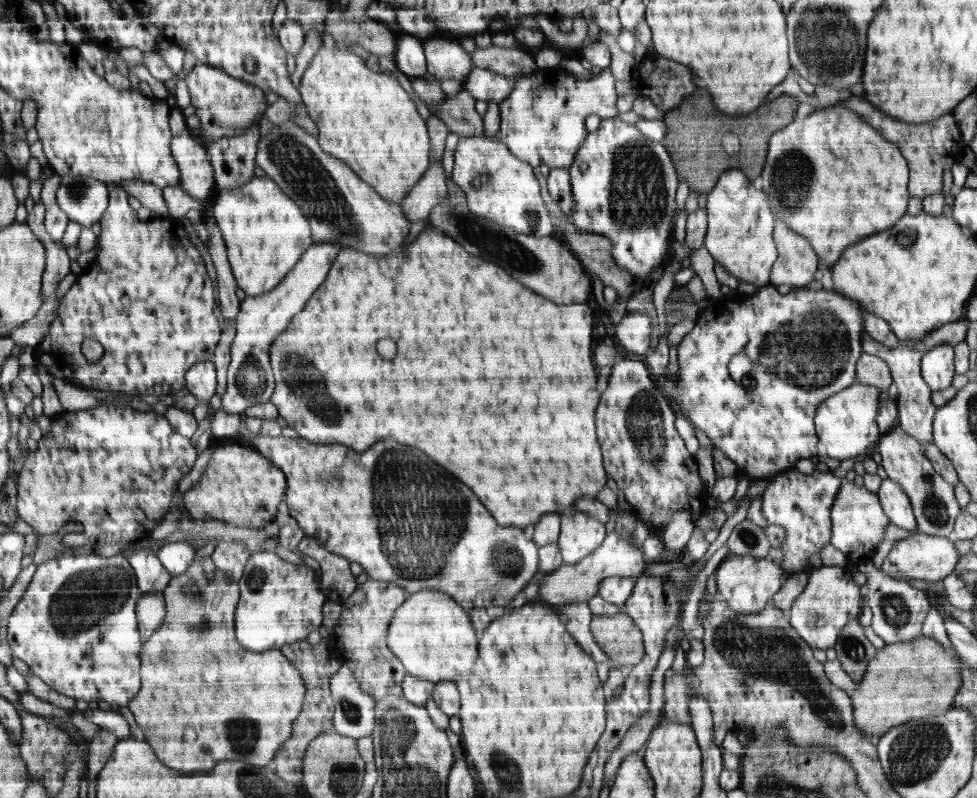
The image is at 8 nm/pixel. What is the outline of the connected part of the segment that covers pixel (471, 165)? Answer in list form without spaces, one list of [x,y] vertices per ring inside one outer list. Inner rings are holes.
[[[461,136],[454,162],[453,180],[466,194],[466,204],[472,214],[533,238],[548,237],[554,232],[543,198],[543,184],[534,176],[531,164],[512,154],[506,144],[485,136]]]

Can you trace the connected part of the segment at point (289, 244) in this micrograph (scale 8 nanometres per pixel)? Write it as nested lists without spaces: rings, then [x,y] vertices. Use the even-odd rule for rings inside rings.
[[[252,178],[244,186],[232,190],[220,190],[214,202],[214,220],[222,232],[228,250],[228,262],[236,278],[236,286],[244,290],[246,297],[270,293],[302,260],[303,254],[313,245],[311,222],[303,209],[270,178]]]

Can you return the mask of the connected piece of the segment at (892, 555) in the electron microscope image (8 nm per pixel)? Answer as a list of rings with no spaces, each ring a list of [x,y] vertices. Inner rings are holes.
[[[917,532],[894,543],[880,568],[887,575],[904,581],[914,578],[935,583],[944,581],[946,576],[952,575],[960,557],[954,545],[954,537],[930,536]]]

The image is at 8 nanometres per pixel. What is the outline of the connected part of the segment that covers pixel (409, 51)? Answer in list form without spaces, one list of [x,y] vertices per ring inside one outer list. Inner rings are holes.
[[[404,31],[395,32],[398,48],[393,58],[397,68],[409,78],[423,77],[427,71],[424,41]]]

